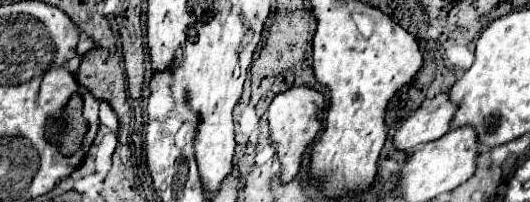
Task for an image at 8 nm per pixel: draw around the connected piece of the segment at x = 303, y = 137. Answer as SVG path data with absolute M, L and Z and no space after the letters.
M293 86L287 92L275 96L267 110L269 136L271 136L271 142L277 144L277 158L281 162L279 178L283 184L293 178L293 168L301 166L305 148L313 142L313 138L321 130L321 104L323 104L321 92L311 90L307 86Z

